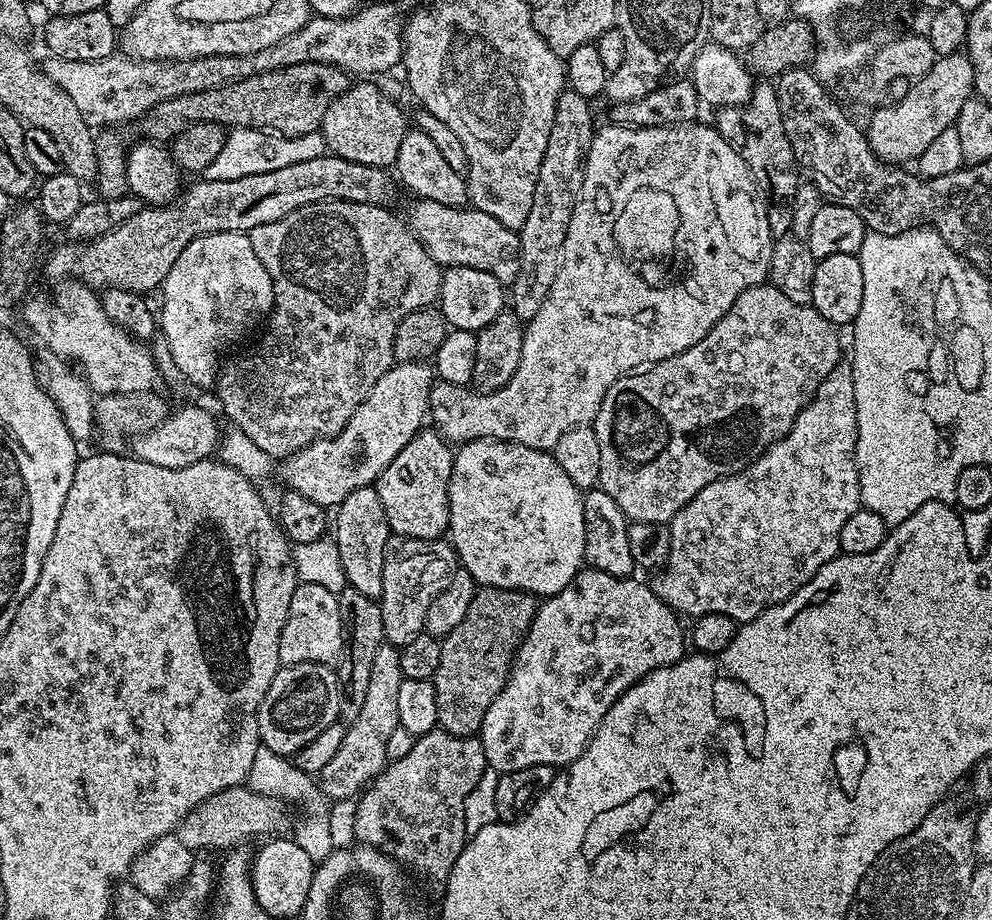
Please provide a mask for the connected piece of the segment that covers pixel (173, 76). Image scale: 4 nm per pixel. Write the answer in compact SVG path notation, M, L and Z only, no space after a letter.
M372 4L369 6L369 8L361 7L359 10L352 13L351 16L349 16L347 19L344 19L342 17L324 17L319 15L313 15L308 21L306 22L306 26L302 26L302 30L294 30L294 34L290 34L290 38L282 38L282 42L274 42L274 46L266 46L266 50L258 50L254 54L246 54L245 56L203 56L202 58L194 58L193 60L138 60L135 56L130 56L127 54L113 54L110 56L107 56L106 58L98 58L94 62L74 62L73 60L57 60L55 58L49 59L49 64L46 64L46 71L48 73L48 77L54 81L54 83L59 86L62 90L66 90L66 94L70 94L71 100L74 102L74 106L78 106L78 110L82 110L82 118L86 118L86 122L93 128L93 130L104 130L107 129L109 126L120 126L116 124L124 124L127 122L127 120L132 120L132 122L139 121L140 117L145 116L147 112L154 106L158 106L162 102L166 102L170 98L178 98L182 94L190 94L191 92L197 92L198 90L210 90L211 88L221 88L223 84L233 84L234 82L242 82L242 78L250 78L254 75L256 72L269 72L270 70L282 70L286 66L298 66L302 62L318 62L319 64L333 64L334 66L338 66L339 68L344 69L345 72L349 74L355 74L357 72L357 77L360 78L372 78L375 76L372 76L375 74L375 72L388 72L391 70L392 67L399 65L401 63L403 54L404 54L404 33L402 31L402 16L400 20L400 8L396 4Z

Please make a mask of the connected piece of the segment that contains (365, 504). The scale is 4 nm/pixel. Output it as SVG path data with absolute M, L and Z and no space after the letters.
M375 487L359 488L354 490L354 494L346 494L346 498L334 512L334 541L338 557L341 558L347 587L373 598L380 597L382 562L389 535L386 510L382 506L382 498L378 498Z

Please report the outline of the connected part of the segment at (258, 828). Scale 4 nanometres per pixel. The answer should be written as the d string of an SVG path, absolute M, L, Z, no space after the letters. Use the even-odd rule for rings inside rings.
M247 786L227 788L190 810L190 814L186 814L180 824L178 835L182 846L191 848L196 854L200 854L203 848L209 848L212 852L221 851L220 853L236 850L255 836L268 838L279 833L276 831L284 824L284 808L286 809L285 801L276 796L267 796Z

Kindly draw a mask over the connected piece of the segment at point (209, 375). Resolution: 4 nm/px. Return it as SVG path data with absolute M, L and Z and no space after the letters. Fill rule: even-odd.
M243 232L194 238L194 242L178 254L178 262L170 266L163 292L160 308L158 304L158 328L162 336L164 332L168 352L177 370L190 383L208 389L215 385L224 347L242 339L256 320L263 321L271 313L274 300L270 274L264 272Z

